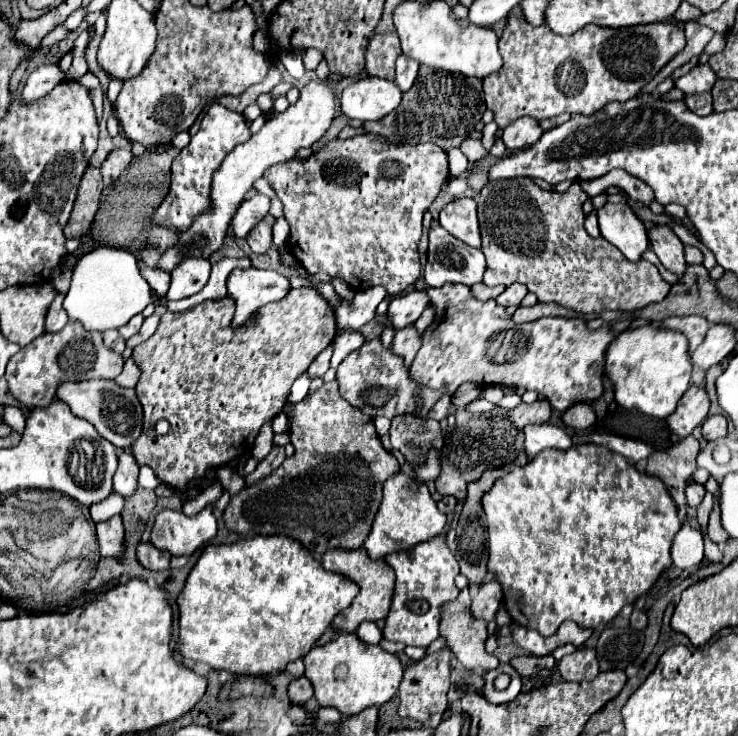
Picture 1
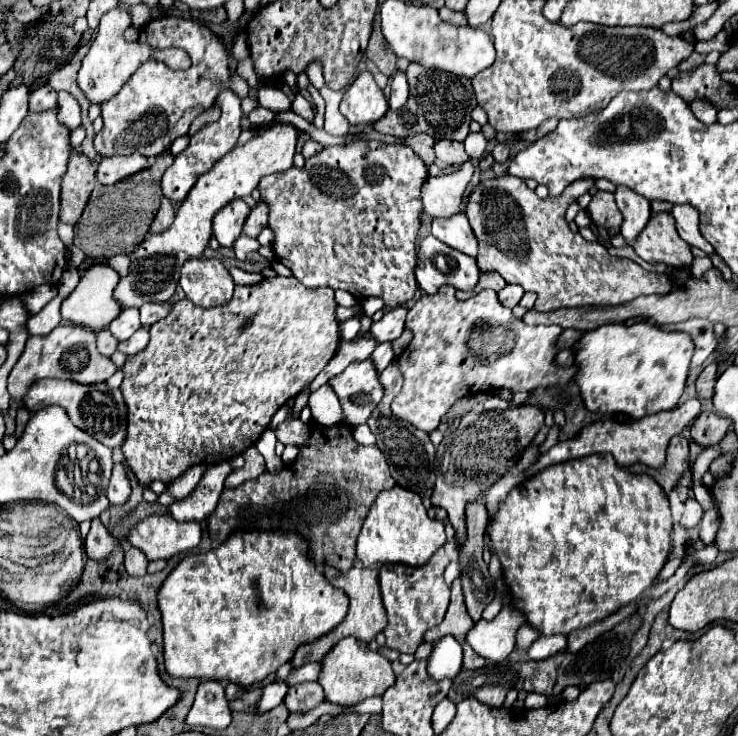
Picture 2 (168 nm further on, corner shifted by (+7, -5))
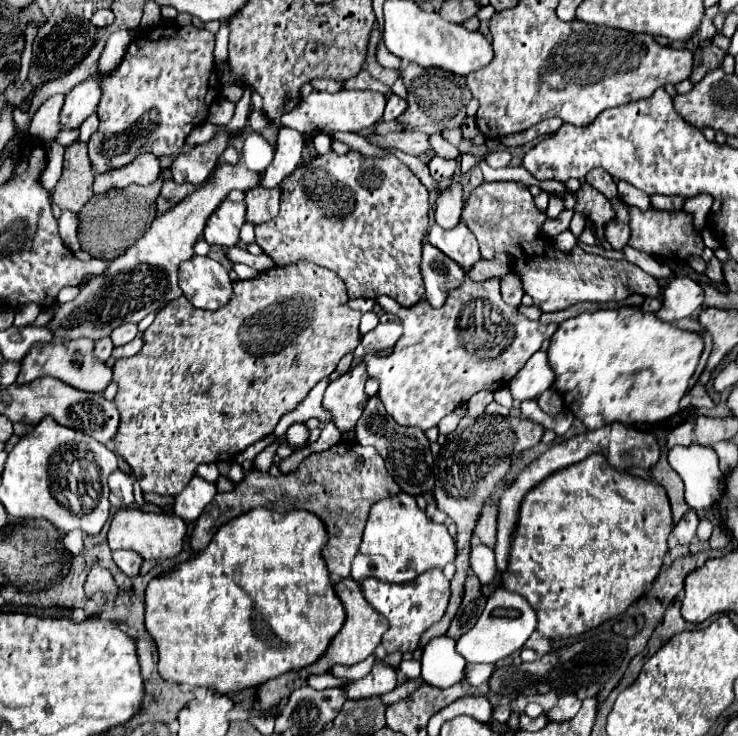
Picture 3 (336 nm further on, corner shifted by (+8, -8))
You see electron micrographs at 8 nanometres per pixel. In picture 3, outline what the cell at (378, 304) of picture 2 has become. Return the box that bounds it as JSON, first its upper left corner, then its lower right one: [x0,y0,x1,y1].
[367,276,555,430]

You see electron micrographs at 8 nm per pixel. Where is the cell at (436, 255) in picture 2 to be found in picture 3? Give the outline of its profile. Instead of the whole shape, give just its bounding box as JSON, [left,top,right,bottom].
[423,244,465,308]

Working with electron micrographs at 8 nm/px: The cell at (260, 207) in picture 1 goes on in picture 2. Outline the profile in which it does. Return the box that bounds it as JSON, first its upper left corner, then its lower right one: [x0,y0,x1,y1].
[214,199,250,247]

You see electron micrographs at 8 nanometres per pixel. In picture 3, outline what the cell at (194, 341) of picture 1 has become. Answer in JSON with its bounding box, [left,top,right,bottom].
[113,260,361,496]

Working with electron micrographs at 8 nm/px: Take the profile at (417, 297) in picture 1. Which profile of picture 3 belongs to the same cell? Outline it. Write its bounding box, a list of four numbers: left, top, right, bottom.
[355,322,403,358]

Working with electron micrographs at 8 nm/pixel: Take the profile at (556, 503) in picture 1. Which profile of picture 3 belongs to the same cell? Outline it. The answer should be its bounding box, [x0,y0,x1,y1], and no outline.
[503,454,673,640]

